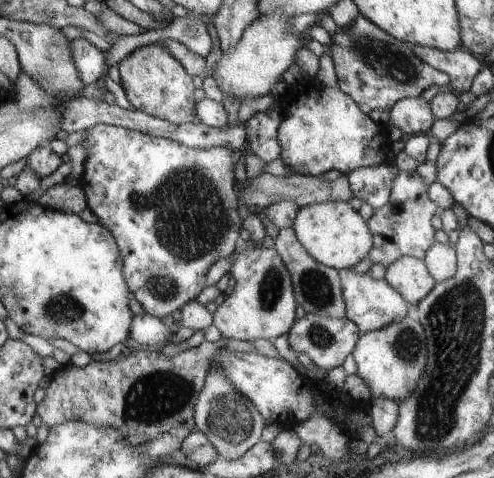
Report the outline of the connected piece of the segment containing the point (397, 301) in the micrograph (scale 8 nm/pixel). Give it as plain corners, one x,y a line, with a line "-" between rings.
348,269
338,270
341,280
342,294
346,303
346,318
354,321
360,327
360,334
372,330
387,328
399,320
405,320
413,304
409,304
401,293
397,292
385,279
377,280
368,273
355,273

